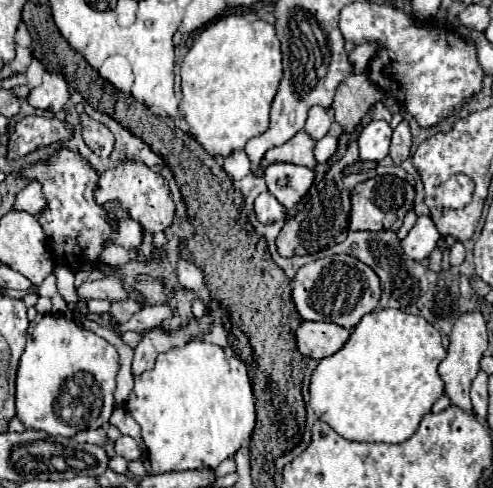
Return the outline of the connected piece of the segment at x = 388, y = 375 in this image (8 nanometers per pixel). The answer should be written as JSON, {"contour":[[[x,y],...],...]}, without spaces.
{"contour":[[[385,308],[385,310],[375,310],[375,312],[369,312],[361,318],[361,322],[353,328],[349,340],[345,342],[345,346],[335,352],[333,356],[327,356],[323,360],[319,360],[319,366],[313,370],[311,374],[311,386],[309,386],[309,402],[311,402],[311,408],[313,412],[317,414],[319,420],[327,422],[339,436],[347,438],[347,440],[355,440],[355,442],[387,442],[387,444],[399,444],[399,442],[405,442],[417,428],[419,428],[419,422],[423,420],[423,416],[427,412],[431,412],[435,400],[443,394],[443,380],[441,376],[437,374],[437,366],[439,362],[447,356],[443,344],[441,344],[441,336],[439,332],[421,316],[413,314],[405,314],[401,310],[393,310],[393,308]]]}

